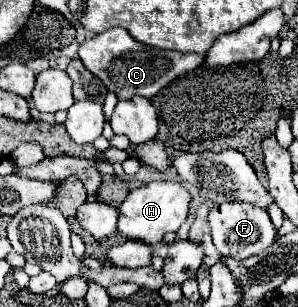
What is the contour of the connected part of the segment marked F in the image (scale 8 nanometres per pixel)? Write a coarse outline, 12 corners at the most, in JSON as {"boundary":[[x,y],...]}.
{"boundary":[[245,202],[209,210],[221,256],[245,260],[273,244],[267,210]]}

